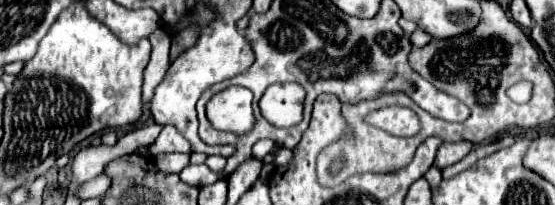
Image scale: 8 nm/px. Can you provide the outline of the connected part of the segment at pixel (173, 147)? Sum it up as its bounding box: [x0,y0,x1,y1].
[150,125,192,155]

